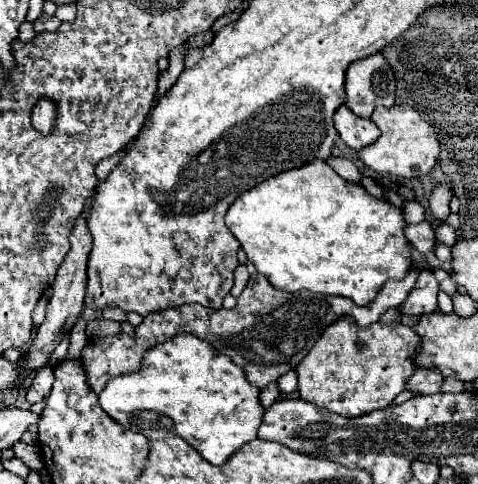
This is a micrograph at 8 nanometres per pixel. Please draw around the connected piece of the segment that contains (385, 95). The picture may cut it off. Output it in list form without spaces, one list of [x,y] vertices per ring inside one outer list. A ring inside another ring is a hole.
[[[377,53],[349,65],[345,77],[347,107],[359,117],[371,117],[377,105],[395,105],[395,73],[389,61]],[[381,89],[381,101],[379,101]]]

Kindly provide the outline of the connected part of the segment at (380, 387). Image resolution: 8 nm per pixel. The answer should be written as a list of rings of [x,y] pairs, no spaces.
[[[397,309],[385,311],[381,319],[369,327],[359,327],[349,315],[343,315],[323,331],[315,349],[311,349],[295,369],[299,397],[343,417],[359,417],[383,409],[391,405],[403,391],[407,377],[415,373],[407,357],[417,343],[419,337],[415,337],[411,327],[401,323]]]

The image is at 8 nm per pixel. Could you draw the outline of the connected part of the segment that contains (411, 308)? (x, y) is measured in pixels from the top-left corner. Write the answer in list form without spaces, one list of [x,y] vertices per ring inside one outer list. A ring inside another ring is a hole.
[[[423,269],[417,277],[413,291],[409,293],[407,301],[399,307],[399,311],[407,313],[407,315],[435,313],[437,311],[437,293],[439,293],[439,283],[437,283],[433,271]]]

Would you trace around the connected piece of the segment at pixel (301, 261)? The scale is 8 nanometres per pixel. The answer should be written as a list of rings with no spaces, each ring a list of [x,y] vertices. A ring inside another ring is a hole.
[[[311,161],[259,183],[231,203],[225,223],[255,269],[283,291],[307,289],[341,295],[355,305],[369,305],[389,277],[403,279],[413,263],[409,241],[403,235],[403,209],[369,195],[361,185],[345,181],[325,161]]]

